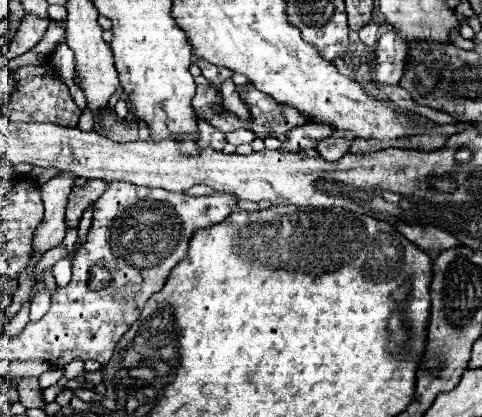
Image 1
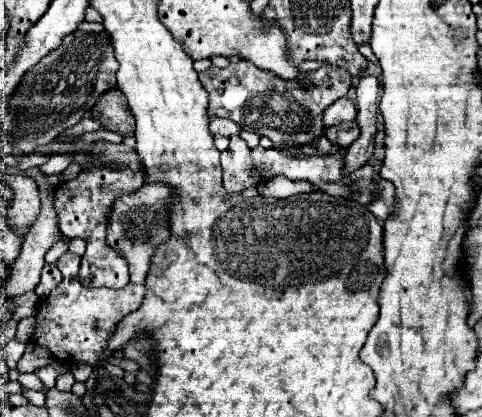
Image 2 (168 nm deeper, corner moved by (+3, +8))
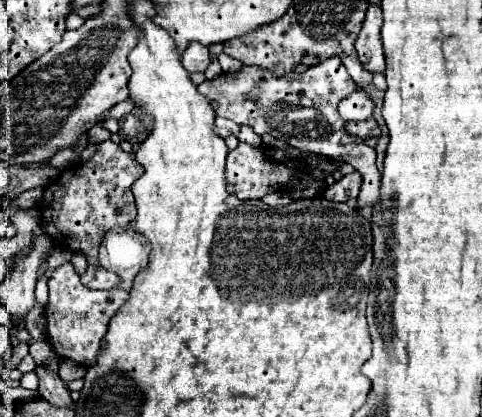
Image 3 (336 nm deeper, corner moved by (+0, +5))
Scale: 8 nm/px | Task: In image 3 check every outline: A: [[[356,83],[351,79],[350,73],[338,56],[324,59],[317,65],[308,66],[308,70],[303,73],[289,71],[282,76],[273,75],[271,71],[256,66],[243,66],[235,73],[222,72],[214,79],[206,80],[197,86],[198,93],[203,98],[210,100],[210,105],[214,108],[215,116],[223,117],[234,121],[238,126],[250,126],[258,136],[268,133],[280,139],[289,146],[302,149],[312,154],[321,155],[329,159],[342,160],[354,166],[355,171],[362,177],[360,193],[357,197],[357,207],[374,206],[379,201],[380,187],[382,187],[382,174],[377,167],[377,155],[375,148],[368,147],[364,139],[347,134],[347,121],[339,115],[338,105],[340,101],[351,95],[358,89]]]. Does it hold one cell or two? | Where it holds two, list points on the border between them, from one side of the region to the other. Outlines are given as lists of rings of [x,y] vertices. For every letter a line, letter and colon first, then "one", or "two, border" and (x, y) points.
A: one

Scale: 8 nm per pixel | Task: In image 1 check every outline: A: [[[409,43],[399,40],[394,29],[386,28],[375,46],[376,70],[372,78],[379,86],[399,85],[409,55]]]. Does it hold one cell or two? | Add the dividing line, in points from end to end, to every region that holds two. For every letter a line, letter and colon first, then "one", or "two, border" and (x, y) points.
A: one

